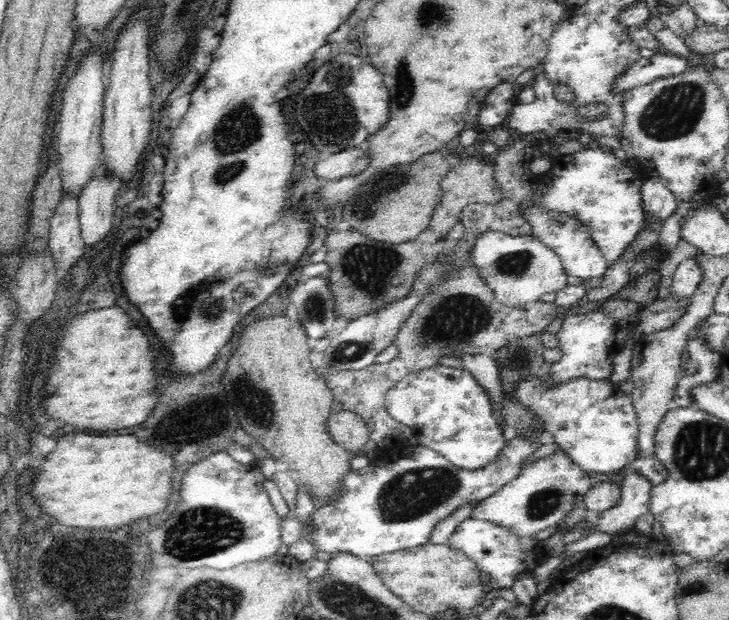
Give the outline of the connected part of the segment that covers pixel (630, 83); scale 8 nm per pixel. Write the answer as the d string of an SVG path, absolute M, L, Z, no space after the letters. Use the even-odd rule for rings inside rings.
M659 52L650 58L640 58L636 66L632 66L624 76L616 78L614 89L630 90L639 84L669 76L678 76L686 70L690 70L691 64L682 56Z

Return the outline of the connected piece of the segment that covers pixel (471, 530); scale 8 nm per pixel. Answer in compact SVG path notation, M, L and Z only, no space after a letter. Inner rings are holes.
M472 517L464 520L456 528L456 532L453 532L452 536L448 538L447 545L463 552L476 563L482 574L490 576L490 579L484 578L488 590L514 588L520 574L524 574L524 572L535 574L534 570L540 564L544 564L544 557L548 555L545 554L545 550L542 548L542 541L538 542L536 533L520 535L520 533L508 529L506 525Z

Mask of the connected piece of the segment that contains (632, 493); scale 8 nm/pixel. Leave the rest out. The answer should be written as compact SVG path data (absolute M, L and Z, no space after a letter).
M638 471L628 474L620 483L620 502L604 511L595 521L582 520L574 524L574 532L564 534L563 544L578 541L577 530L580 527L594 527L596 532L616 534L618 529L632 526L642 514L650 512L650 498L652 498L652 481Z

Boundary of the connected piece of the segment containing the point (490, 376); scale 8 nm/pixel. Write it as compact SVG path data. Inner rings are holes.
M464 353L459 357L462 358L465 367L470 369L470 373L476 377L476 381L480 381L480 385L486 387L486 391L488 391L488 394L492 397L492 403L494 403L494 415L500 419L500 423L504 423L499 409L501 399L499 372L493 359L493 353L488 355Z

